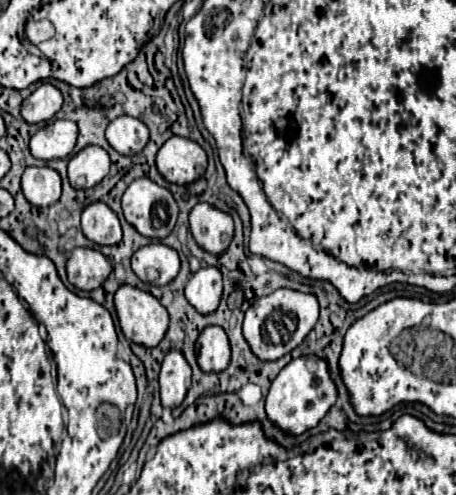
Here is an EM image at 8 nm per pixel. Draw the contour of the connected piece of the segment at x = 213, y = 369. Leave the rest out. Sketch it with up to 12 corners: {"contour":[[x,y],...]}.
{"contour":[[207,327],[197,339],[197,363],[219,373],[231,361],[221,327]]}

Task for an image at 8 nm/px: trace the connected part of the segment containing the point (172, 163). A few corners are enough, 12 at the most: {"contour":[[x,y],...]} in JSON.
{"contour":[[175,135],[159,149],[157,169],[169,183],[203,177],[207,155]]}

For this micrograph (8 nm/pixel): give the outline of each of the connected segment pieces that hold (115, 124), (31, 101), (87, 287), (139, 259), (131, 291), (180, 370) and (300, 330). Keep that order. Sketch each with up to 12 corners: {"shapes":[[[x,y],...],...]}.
{"shapes":[[[127,115],[105,135],[121,155],[137,155],[149,141],[147,125]],[[41,83],[21,105],[33,125],[49,121],[63,105],[51,83]],[[73,249],[67,279],[79,291],[93,291],[113,265],[95,249]],[[153,243],[135,251],[131,269],[149,285],[169,285],[179,255]],[[121,285],[115,309],[123,335],[157,347],[167,309],[145,291]],[[171,349],[161,365],[161,405],[175,409],[191,385],[187,359]],[[291,289],[257,299],[243,337],[261,361],[291,353],[319,303]]]}

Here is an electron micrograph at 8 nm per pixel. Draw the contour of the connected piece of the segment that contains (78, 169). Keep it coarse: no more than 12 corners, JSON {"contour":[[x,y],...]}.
{"contour":[[89,145],[71,157],[73,189],[91,189],[107,177],[109,155]]}

